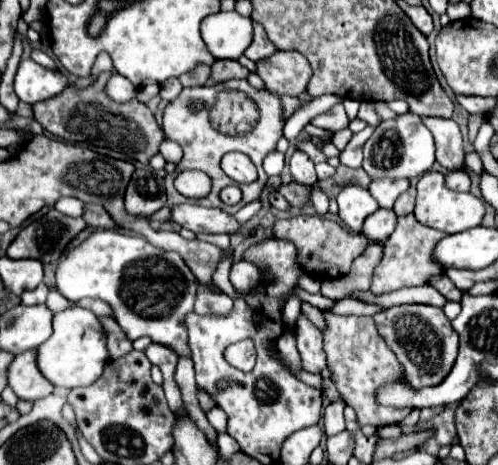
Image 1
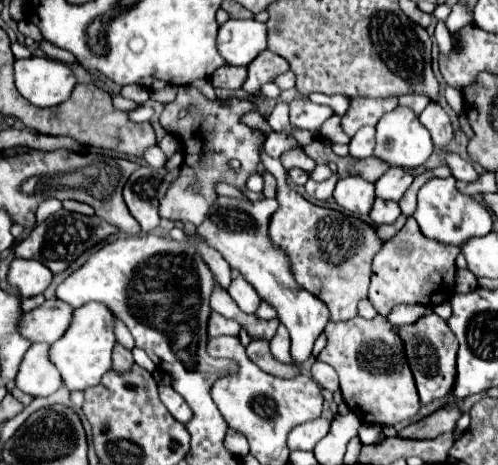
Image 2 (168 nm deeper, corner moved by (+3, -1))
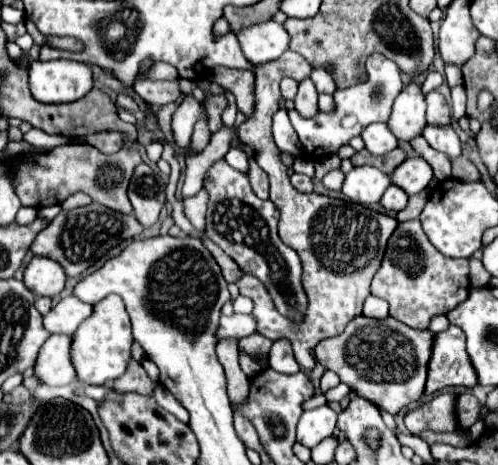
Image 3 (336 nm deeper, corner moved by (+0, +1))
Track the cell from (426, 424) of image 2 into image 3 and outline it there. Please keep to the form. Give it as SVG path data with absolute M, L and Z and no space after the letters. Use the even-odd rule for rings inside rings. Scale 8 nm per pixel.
M459 394L455 400L455 408L457 408L457 420L459 420L459 428L467 430L475 424L475 420L479 418L479 408L481 404L477 402L475 396L471 394Z

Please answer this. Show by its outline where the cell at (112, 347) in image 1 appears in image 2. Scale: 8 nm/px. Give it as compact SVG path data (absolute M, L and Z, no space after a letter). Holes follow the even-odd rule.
M116 344L116 348L114 348L114 372L120 372L120 374L124 374L124 372L128 372L132 366L134 366L134 358L132 358L132 352L130 350L126 350L124 346L120 346L120 344Z

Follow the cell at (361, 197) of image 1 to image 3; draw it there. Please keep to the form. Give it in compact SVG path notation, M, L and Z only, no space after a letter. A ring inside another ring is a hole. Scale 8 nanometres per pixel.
M357 166L353 168L343 182L341 192L347 200L369 206L381 200L383 192L389 188L389 176L379 172L373 166Z

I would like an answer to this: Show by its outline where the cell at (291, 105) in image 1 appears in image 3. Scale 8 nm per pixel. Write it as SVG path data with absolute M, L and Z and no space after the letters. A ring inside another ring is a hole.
M315 68L311 72L311 80L313 80L313 84L315 84L315 88L317 88L319 94L333 94L335 92L333 78L325 70L321 70L321 68Z

